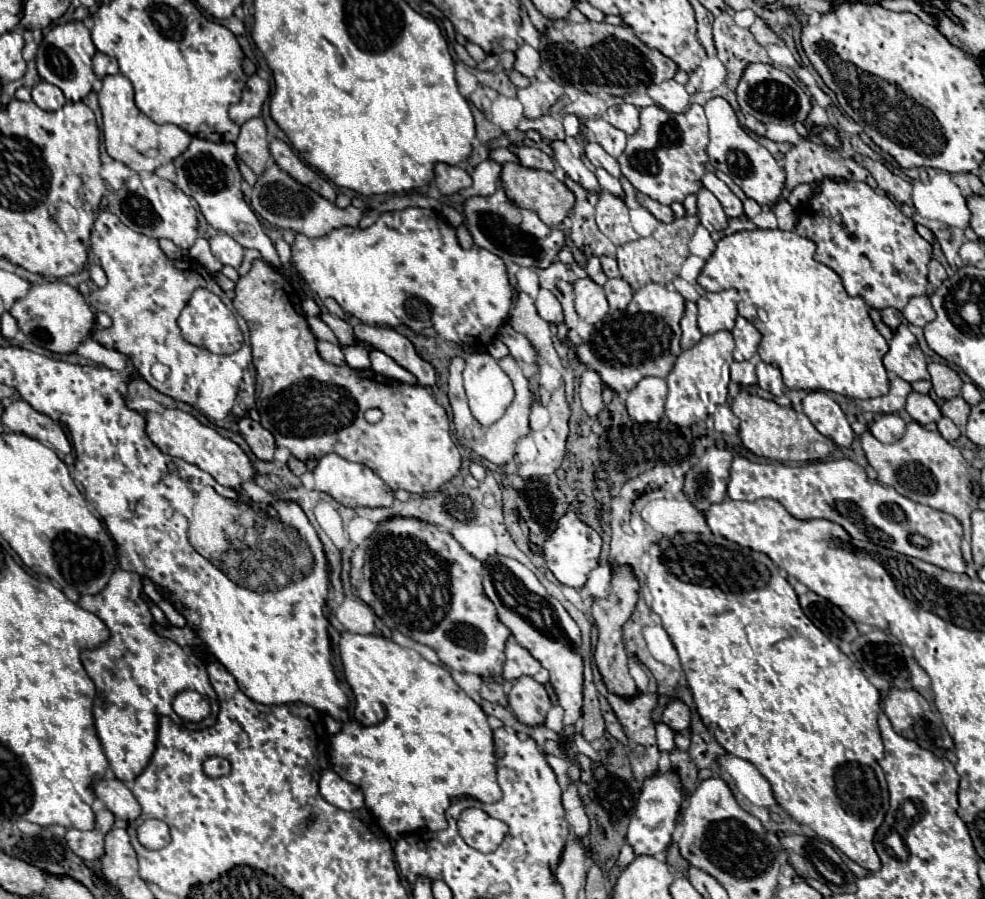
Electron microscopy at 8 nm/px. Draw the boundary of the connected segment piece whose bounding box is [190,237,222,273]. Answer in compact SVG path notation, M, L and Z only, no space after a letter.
M198 237L198 239L196 239L196 243L194 243L192 249L190 249L190 257L194 257L200 265L204 265L210 273L222 271L222 263L210 253L208 241L206 241L204 237Z

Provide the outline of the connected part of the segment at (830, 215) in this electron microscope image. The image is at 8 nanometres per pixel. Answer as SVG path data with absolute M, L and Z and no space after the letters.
M822 179L820 185L820 195L812 197L804 207L800 207L800 221L796 225L796 233L800 237L808 237L816 243L814 259L834 269L840 275L846 291L850 295L860 295L872 309L894 307L902 311L912 297L926 295L926 265L932 259L932 245L916 233L914 221L908 219L886 193L872 189L862 181L834 183L830 179Z

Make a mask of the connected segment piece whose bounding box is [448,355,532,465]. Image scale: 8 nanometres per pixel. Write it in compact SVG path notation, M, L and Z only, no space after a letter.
M506 355L502 357L502 369L504 373L512 379L514 383L514 391L516 391L516 397L514 401L510 403L510 407L506 409L504 417L498 419L496 423L492 423L490 427L484 427L480 425L472 413L470 413L470 407L468 407L468 401L466 401L466 393L464 393L464 387L462 387L462 369L464 369L464 359L462 357L454 357L452 363L450 363L450 379L448 379L448 399L450 399L450 405L452 405L452 413L454 413L454 427L456 427L456 435L458 435L458 441L466 447L470 447L472 451L476 451L480 457L488 459L490 463L496 463L496 465L504 465L504 463L510 463L516 455L516 445L518 441L530 433L528 429L528 417L530 417L530 405L532 405L532 391L530 391L530 383L528 379L524 377L518 361L514 361L514 357Z

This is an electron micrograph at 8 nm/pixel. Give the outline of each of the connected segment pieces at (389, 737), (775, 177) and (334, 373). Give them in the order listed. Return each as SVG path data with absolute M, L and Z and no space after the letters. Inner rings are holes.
M350 631L342 633L340 655L346 681L356 697L354 717L364 726L351 720L332 736L331 767L342 779L362 789L366 807L392 841L396 841L402 833L422 827L430 831L446 829L444 813L456 799L474 797L482 803L496 803L502 797L496 783L494 741L486 713L454 683L444 667L426 661L414 649L400 647L386 637L356 635Z
M712 97L704 105L704 111L708 117L708 125L710 125L710 143L706 149L708 157L710 157L710 165L716 171L726 173L746 193L746 197L758 201L760 205L776 203L784 189L786 175L784 175L784 169L778 167L772 153L740 127L736 113L726 99Z
M256 259L252 263L252 269L238 279L236 283L236 297L234 297L234 309L248 321L250 325L250 345L252 345L252 353L254 353L254 367L256 367L256 409L260 413L260 423L264 429L268 429L274 439L276 439L276 445L278 447L286 447L294 457L298 457L300 461L306 461L306 459L320 459L328 453L336 453L348 461L356 461L356 463L364 463L368 465L378 477L382 477L382 481L390 487L390 489L406 489L408 493L430 493L430 491L436 491L438 487L442 487L444 483L448 483L460 469L460 453L458 453L458 447L456 443L452 441L450 437L450 421L446 417L446 411L436 403L436 399L432 397L430 389L426 387L420 387L420 385L406 385L406 383L398 383L398 381L384 381L372 373L364 373L364 371L356 371L356 369L350 369L348 365L332 365L332 363L326 363L320 355L318 355L318 349L316 349L316 337L314 333L310 331L308 323L306 323L306 315L302 313L302 307L300 307L300 297L298 293L292 289L292 285L276 271L272 269L268 263L264 263L262 259ZM292 385L298 385L298 391L284 391L284 389L290 389ZM368 409L380 409L384 415L378 423L368 423L364 419L364 413Z

